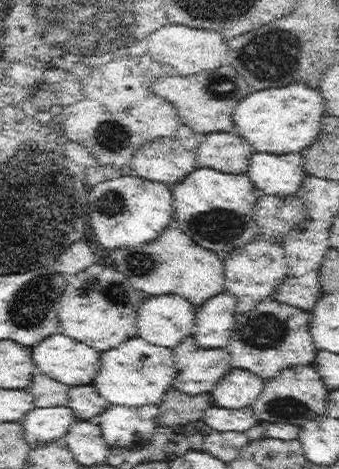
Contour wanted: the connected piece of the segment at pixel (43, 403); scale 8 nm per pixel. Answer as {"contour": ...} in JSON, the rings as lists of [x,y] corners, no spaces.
{"contour":[[[36,372],[29,391],[34,395],[35,405],[38,408],[67,406],[72,385],[61,383],[48,377],[46,374]]]}

